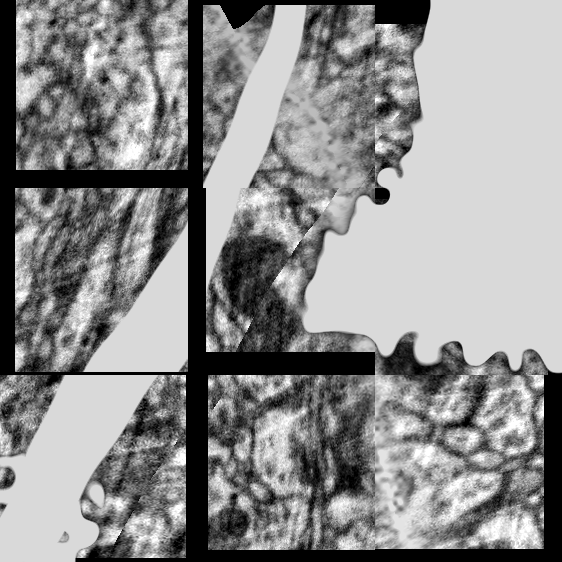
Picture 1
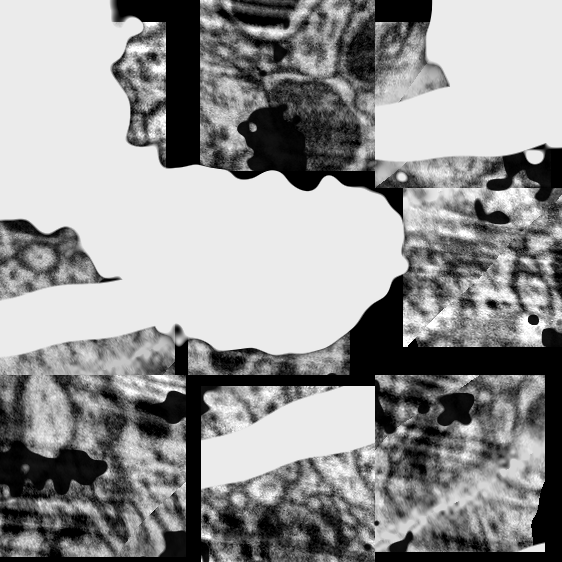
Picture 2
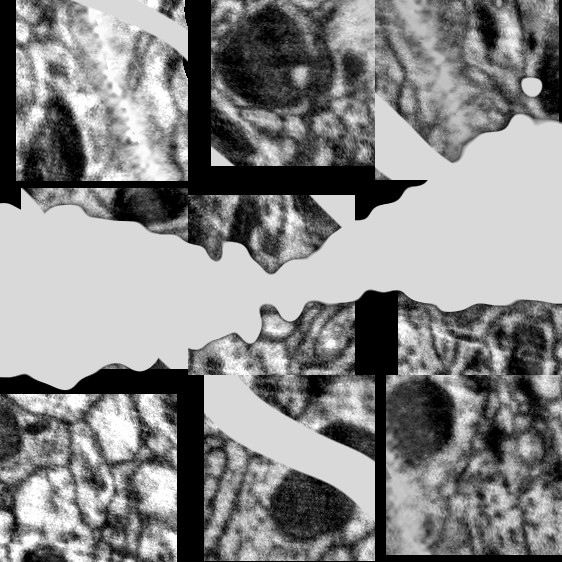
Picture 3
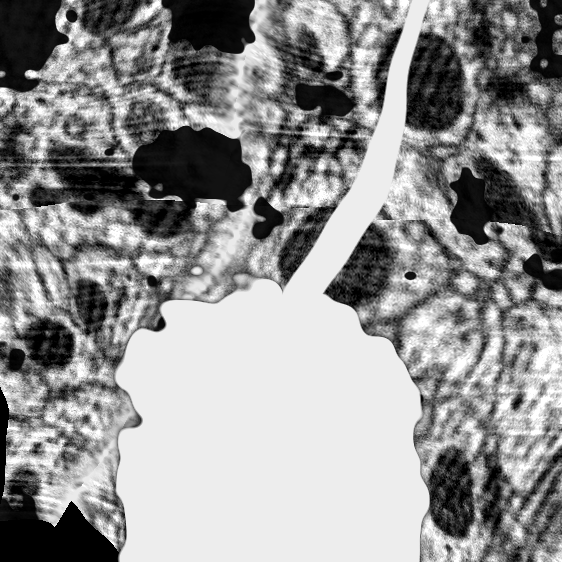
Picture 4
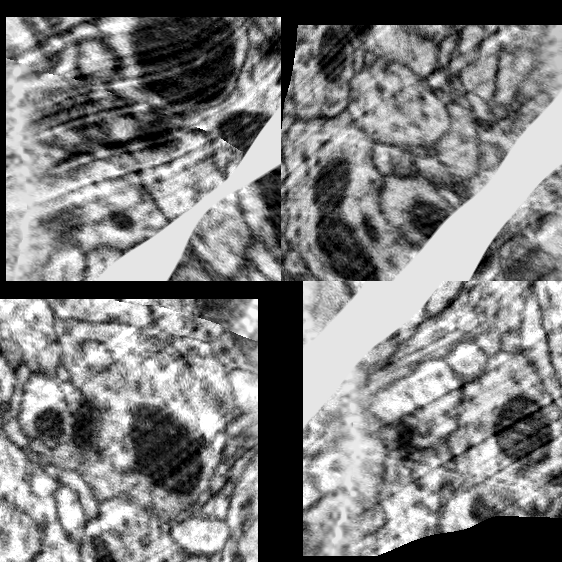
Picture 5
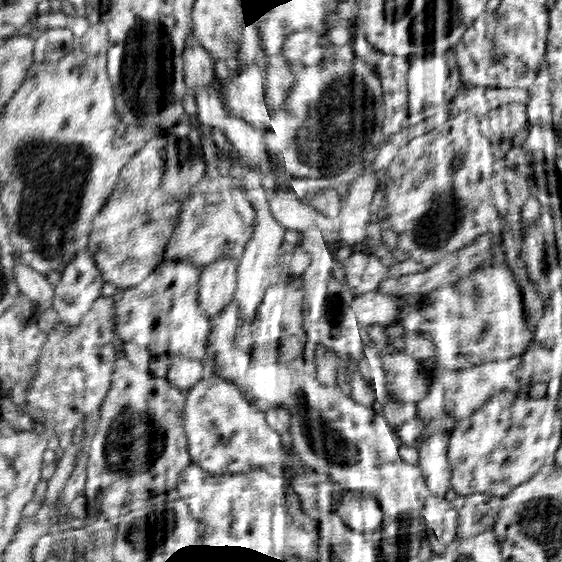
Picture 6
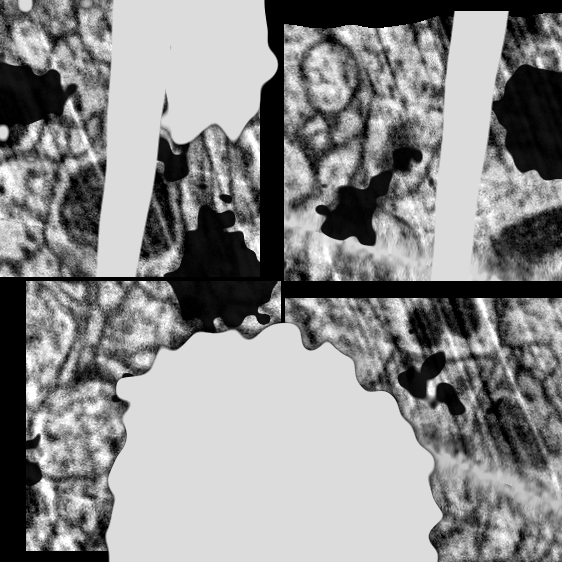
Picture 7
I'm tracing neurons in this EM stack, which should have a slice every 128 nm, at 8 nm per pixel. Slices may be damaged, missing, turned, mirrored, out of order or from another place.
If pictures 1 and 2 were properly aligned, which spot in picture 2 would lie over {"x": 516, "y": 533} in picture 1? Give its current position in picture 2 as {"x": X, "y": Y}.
{"x": 453, "y": 279}

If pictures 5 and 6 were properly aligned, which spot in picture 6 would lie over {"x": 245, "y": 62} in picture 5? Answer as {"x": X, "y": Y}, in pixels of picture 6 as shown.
{"x": 103, "y": 76}

